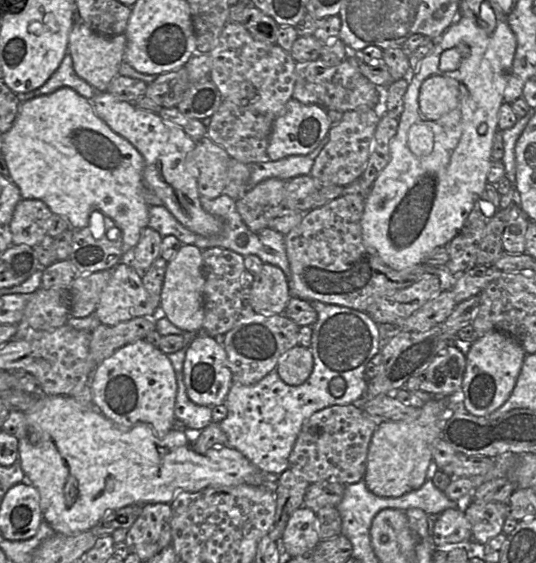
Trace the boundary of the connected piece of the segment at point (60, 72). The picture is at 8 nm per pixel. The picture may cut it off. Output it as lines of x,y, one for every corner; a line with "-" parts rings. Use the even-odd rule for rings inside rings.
67,53
53,75
40,88
19,94
19,101
21,103
26,102
33,98
53,93
62,87
69,87
88,100
91,100
97,92
92,86
77,76
73,69
72,58

